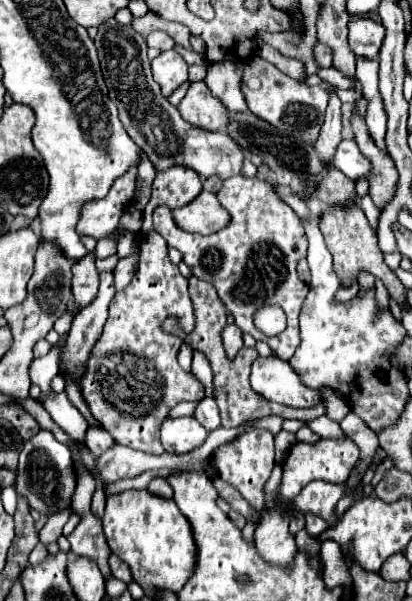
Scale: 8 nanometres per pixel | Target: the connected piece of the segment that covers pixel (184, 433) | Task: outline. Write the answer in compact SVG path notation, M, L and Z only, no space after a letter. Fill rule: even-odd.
M168 417L162 423L162 445L168 453L188 453L200 447L208 437L208 431L196 421L196 417Z

